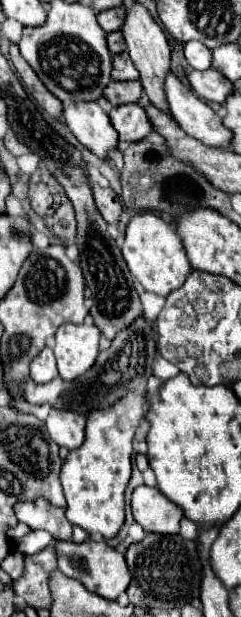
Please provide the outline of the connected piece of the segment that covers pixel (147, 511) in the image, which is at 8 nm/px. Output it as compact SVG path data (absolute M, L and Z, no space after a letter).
M137 487L131 499L131 511L135 521L145 529L161 535L179 533L179 521L183 511L169 501L157 487Z

